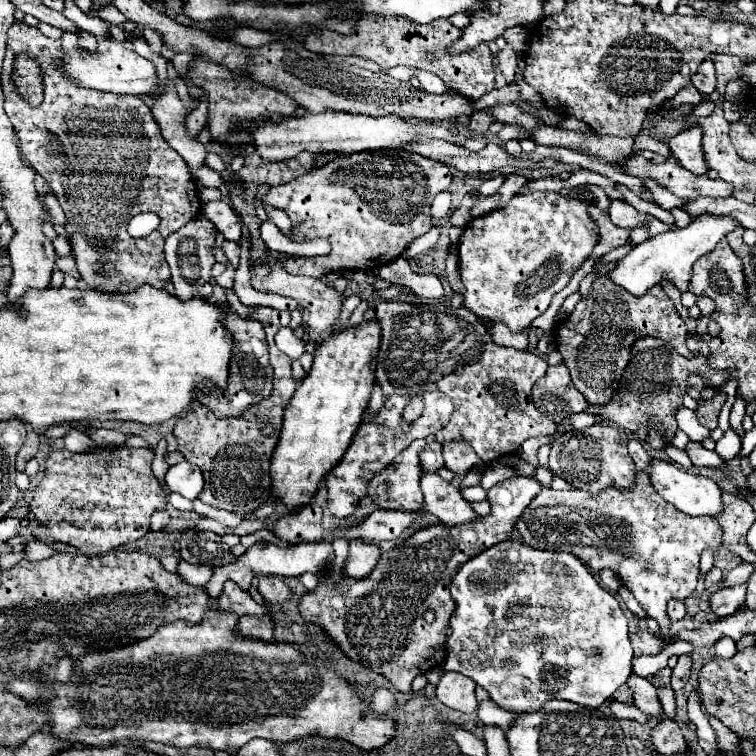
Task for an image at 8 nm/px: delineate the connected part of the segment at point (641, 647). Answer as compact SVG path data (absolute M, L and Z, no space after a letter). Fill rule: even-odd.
M648 631L632 633L630 641L632 641L634 657L640 657L640 655L658 655L668 645L664 635L654 635L654 633L648 633Z

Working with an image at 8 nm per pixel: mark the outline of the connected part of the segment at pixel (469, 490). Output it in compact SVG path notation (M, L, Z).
M481 486L466 487L461 490L462 496L468 502L484 501L487 497L487 493Z

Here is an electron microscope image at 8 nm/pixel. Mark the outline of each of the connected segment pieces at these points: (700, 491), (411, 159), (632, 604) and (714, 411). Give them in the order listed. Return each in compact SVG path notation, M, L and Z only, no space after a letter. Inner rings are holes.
M652 459L644 471L648 473L648 477L652 481L652 487L668 503L672 503L676 509L680 509L682 513L688 513L688 515L716 515L718 511L722 511L720 489L712 479L686 473L676 463L668 463L668 461L662 461L662 459Z
M400 149L362 151L348 155L348 159L334 159L330 165L312 169L290 183L270 187L261 200L288 213L292 219L292 241L302 243L318 237L330 241L332 249L322 257L288 253L278 257L278 263L290 275L322 279L328 271L380 269L398 259L416 237L430 231L430 203L450 183L452 173L444 163Z
M621 585L618 589L618 594L632 613L636 614L636 616L641 619L647 616L644 609L642 609L642 606L636 601L635 597L626 587Z
M721 392L718 393L716 397L712 397L712 399L707 400L704 403L699 403L698 408L696 409L698 421L700 421L702 425L710 425L708 429L714 429L714 427L717 427L718 416L720 415L722 405L726 403L726 399L728 399L728 395Z

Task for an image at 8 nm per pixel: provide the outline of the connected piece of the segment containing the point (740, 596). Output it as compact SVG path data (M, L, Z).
M746 583L720 589L712 595L712 611L718 617L726 617L730 613L736 613L744 605L746 605Z

